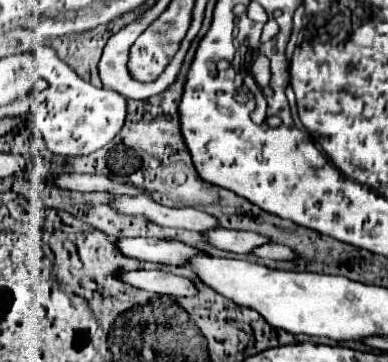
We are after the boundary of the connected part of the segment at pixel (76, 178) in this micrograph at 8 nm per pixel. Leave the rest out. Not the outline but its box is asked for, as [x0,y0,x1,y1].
[53,173,145,197]

